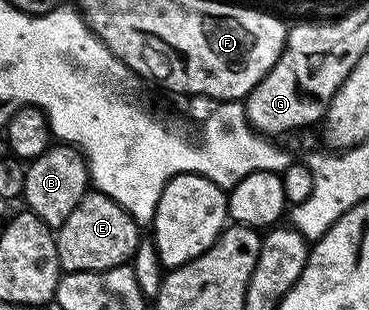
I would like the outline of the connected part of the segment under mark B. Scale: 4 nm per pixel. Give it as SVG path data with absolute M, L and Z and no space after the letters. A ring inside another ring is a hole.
M57 142L43 154L39 154L37 159L28 161L23 182L24 207L43 218L49 228L56 230L63 226L63 222L67 222L67 214L71 214L71 210L79 206L90 188L89 163L85 157L78 149Z

